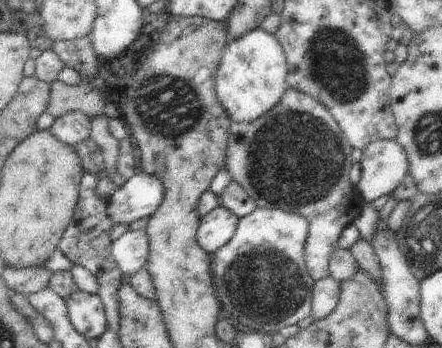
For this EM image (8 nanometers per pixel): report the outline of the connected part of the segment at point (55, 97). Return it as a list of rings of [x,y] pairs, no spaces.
[[[57,79],[50,86],[50,95],[45,111],[55,118],[71,111],[82,112],[90,119],[103,113],[106,96],[101,97],[101,92],[94,86],[94,81],[86,82],[83,79],[78,85],[69,86]]]

